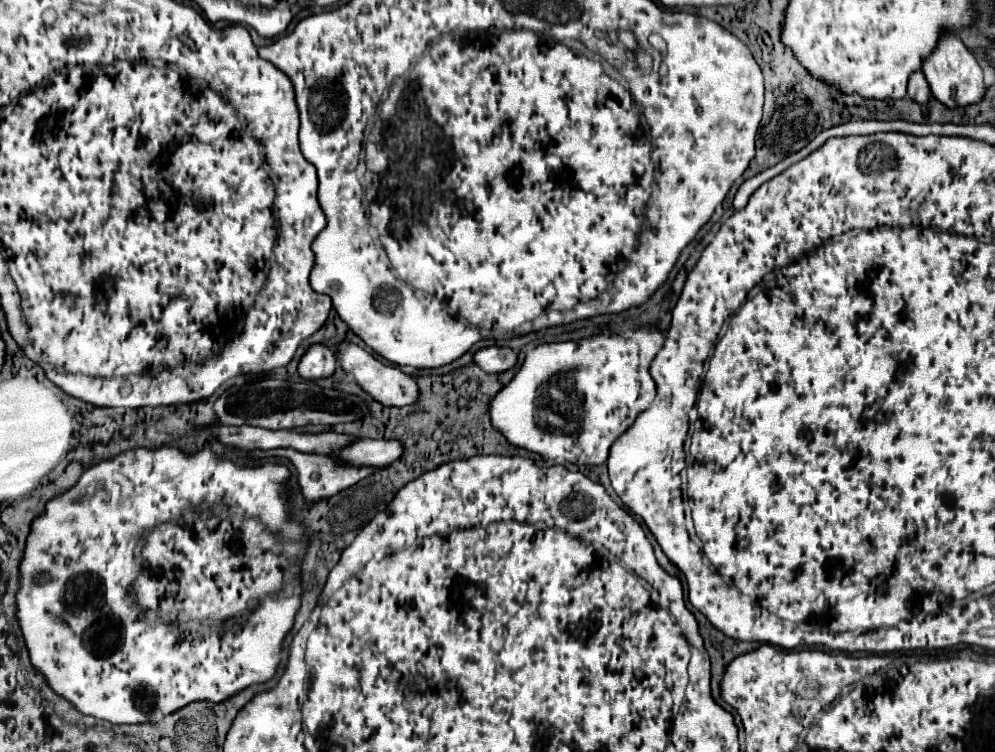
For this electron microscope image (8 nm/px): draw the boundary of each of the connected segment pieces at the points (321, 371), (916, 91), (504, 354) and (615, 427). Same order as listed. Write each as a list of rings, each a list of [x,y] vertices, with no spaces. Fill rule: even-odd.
[[[315,344],[307,350],[307,354],[299,362],[299,374],[305,380],[319,380],[329,378],[335,374],[337,368],[337,356],[327,346]]]
[[[915,72],[915,76],[911,78],[907,96],[909,96],[913,102],[917,102],[917,104],[923,104],[923,106],[929,104],[929,100],[931,100],[931,90],[929,90],[929,84],[927,84],[923,72]]]
[[[499,346],[477,350],[475,352],[475,364],[481,366],[489,374],[507,372],[517,364],[517,352],[511,348],[499,348]]]
[[[641,328],[633,334],[599,334],[581,342],[543,344],[531,350],[515,378],[491,402],[491,422],[511,444],[537,452],[543,460],[565,460],[573,464],[605,464],[611,444],[635,422],[637,414],[647,410],[655,398],[655,382],[649,376],[649,364],[663,346],[665,336],[653,328]]]

